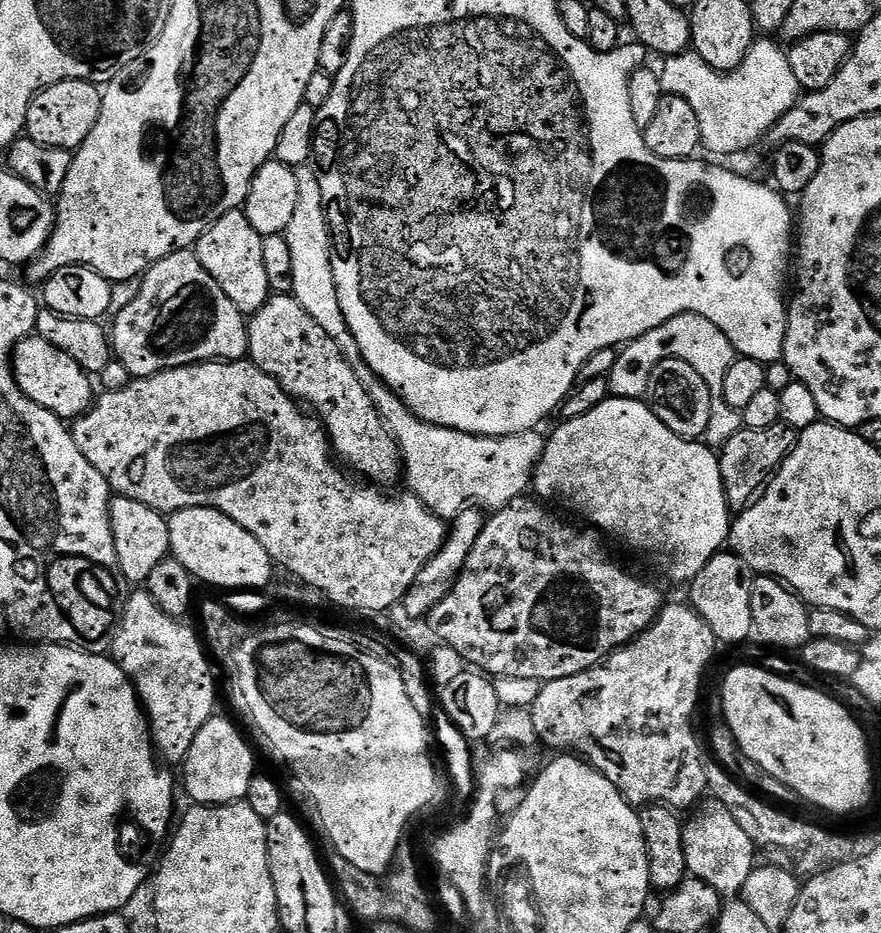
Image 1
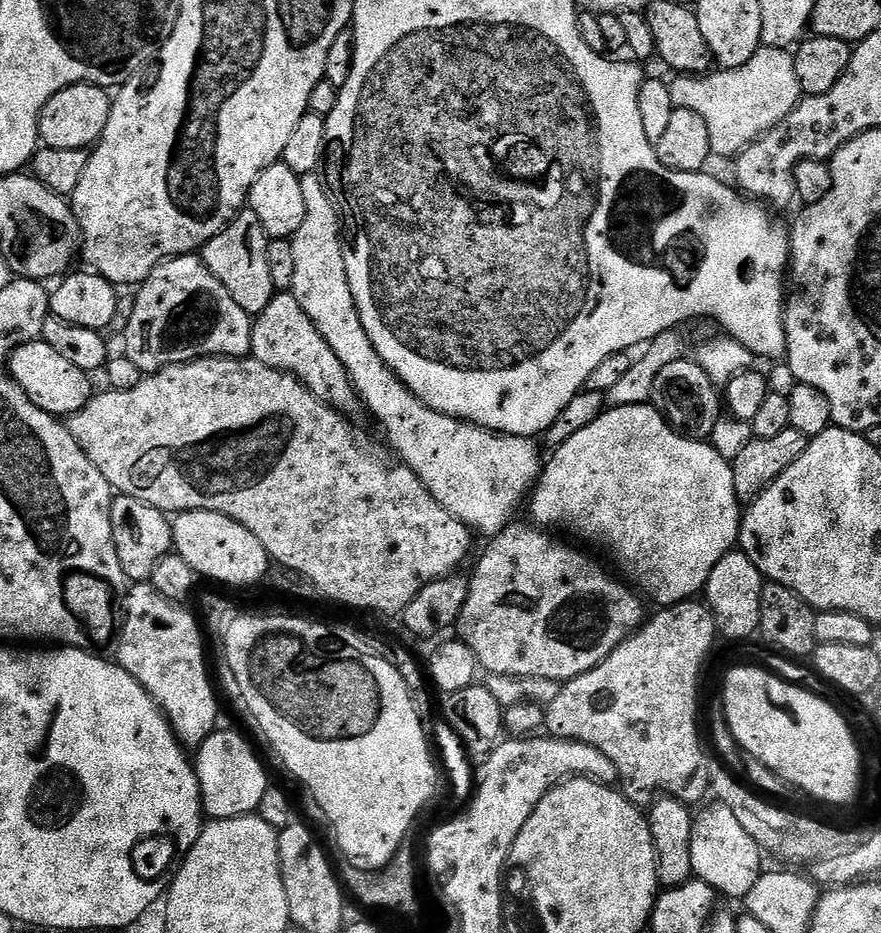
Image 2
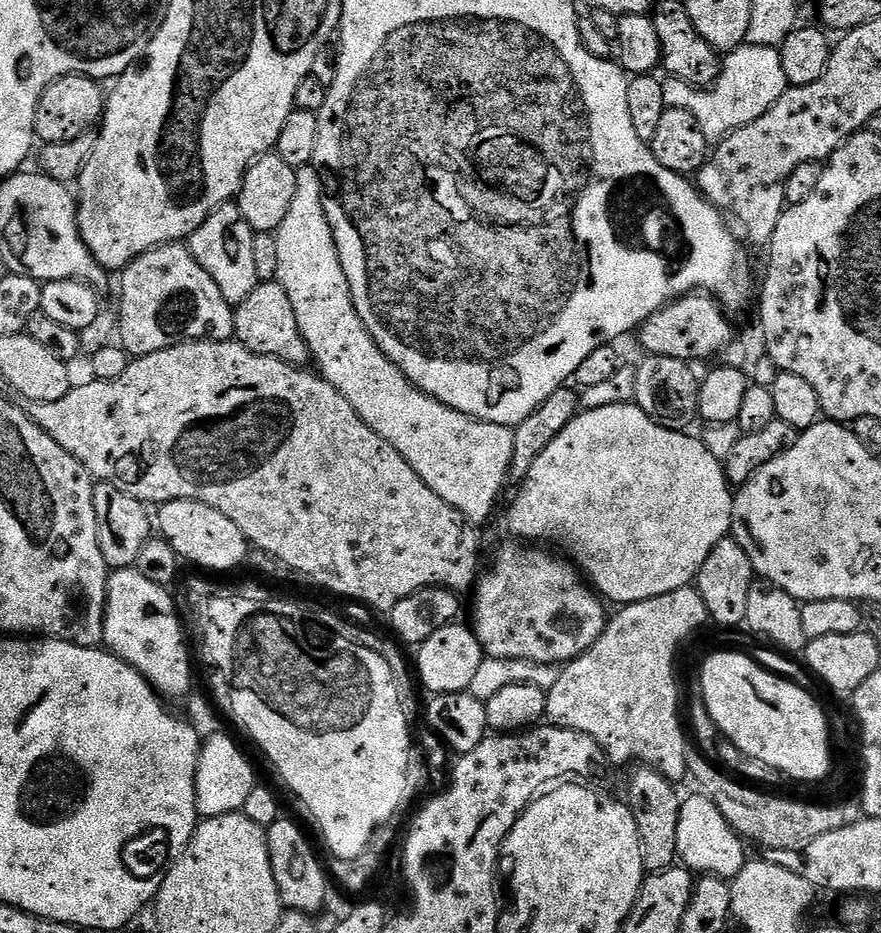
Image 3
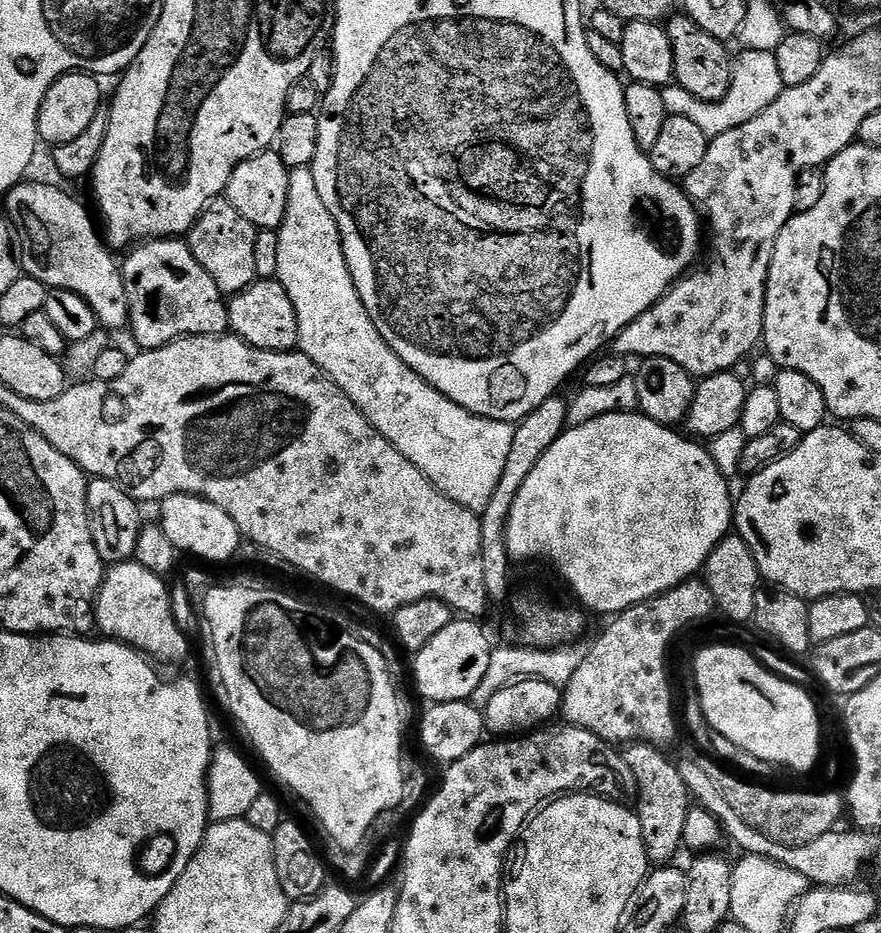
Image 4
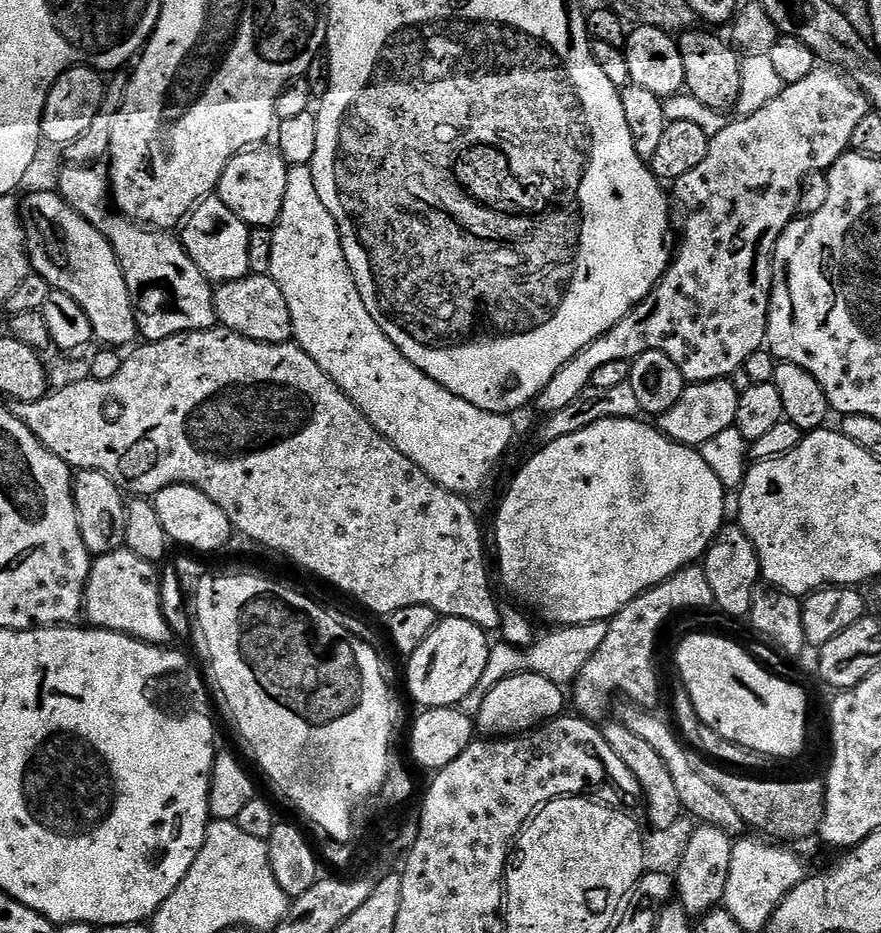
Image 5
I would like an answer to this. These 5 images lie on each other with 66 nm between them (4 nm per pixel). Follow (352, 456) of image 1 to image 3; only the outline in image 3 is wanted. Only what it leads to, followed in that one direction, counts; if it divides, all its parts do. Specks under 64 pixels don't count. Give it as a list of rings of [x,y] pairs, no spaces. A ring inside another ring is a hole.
[[[261,282],[256,289],[243,302],[235,305],[236,314],[236,335],[235,339],[250,349],[254,354],[263,356],[273,356],[279,360],[284,360],[287,364],[307,365],[310,360],[308,344],[302,338],[298,330],[298,318],[294,318],[294,306],[290,306],[290,298],[286,290],[278,282]]]

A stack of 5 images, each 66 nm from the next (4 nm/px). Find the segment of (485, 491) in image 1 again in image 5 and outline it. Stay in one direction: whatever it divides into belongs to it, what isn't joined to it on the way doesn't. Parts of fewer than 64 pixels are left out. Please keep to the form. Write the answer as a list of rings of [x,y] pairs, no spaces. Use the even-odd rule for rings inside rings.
[[[294,164],[289,167],[286,178],[286,198],[282,202],[280,219],[272,228],[270,275],[274,282],[278,282],[282,294],[286,294],[286,306],[290,310],[292,335],[295,343],[299,344],[303,352],[310,354],[310,358],[314,358],[314,362],[318,362],[320,369],[351,398],[354,406],[358,406],[358,410],[362,410],[362,414],[374,426],[374,430],[378,430],[378,434],[382,434],[398,451],[406,454],[406,458],[410,458],[410,462],[414,462],[414,466],[418,466],[431,480],[446,490],[469,494],[468,492],[478,491],[487,482],[488,475],[495,470],[496,463],[507,454],[508,447],[511,446],[512,439],[516,436],[516,428],[512,425],[513,417],[499,412],[487,412],[466,402],[466,398],[458,398],[458,394],[446,390],[446,386],[434,382],[434,378],[430,378],[425,372],[418,370],[418,366],[414,366],[414,362],[410,362],[410,358],[406,358],[406,354],[402,354],[398,350],[398,346],[394,346],[394,342],[390,342],[390,338],[386,338],[386,334],[382,334],[382,326],[378,326],[378,322],[374,322],[374,318],[370,318],[370,310],[366,310],[366,302],[362,302],[362,294],[358,294],[358,286],[354,282],[352,271],[346,262],[346,254],[342,250],[340,231],[334,222],[334,214],[330,214],[330,210],[326,210],[326,205],[322,203],[322,198],[318,198],[318,186],[314,186],[314,174],[309,165]]]

